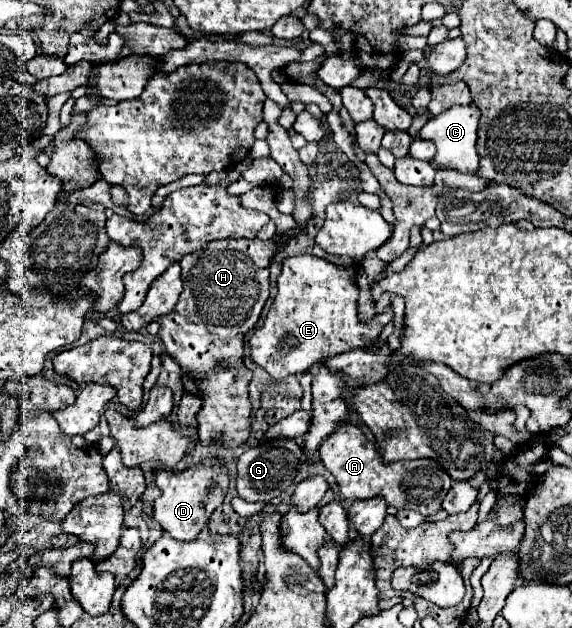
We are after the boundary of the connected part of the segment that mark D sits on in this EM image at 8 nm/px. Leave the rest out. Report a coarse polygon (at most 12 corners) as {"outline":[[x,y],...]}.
{"outline":[[216,460],[156,472],[152,518],[174,540],[194,540],[224,502]]}

